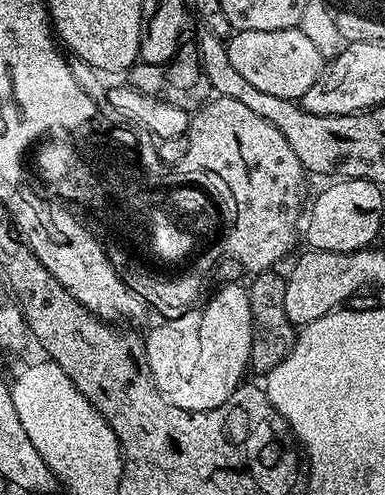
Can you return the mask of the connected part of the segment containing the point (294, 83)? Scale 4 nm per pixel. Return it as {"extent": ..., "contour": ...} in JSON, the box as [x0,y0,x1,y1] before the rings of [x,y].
{"extent":[227,27,326,101],"contour":[[[299,27],[286,30],[246,30],[233,31],[227,41],[230,66],[265,94],[278,94],[278,98],[299,101],[301,96],[318,82],[318,74],[326,63],[318,54],[318,46],[300,32]]]}

